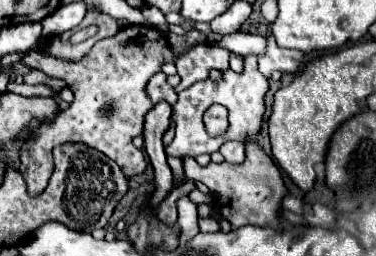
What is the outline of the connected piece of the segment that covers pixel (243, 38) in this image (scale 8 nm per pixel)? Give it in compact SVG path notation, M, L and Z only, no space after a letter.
M195 23L192 29L201 31L203 35L207 35L207 41L211 45L223 47L231 53L237 53L241 57L253 53L253 55L261 55L261 51L265 51L265 37L261 35L251 35L251 33L231 33L231 35L217 35L209 29L209 23Z

